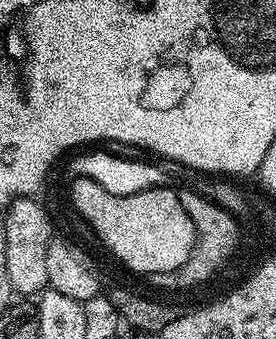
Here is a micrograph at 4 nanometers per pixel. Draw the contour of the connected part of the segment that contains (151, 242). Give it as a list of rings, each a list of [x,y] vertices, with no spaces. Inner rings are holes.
[[[73,178],[68,198],[80,218],[100,237],[100,242],[136,274],[175,275],[192,259],[196,248],[196,229],[182,208],[179,193],[172,188],[155,187],[133,195],[118,196],[106,192],[92,179]]]

